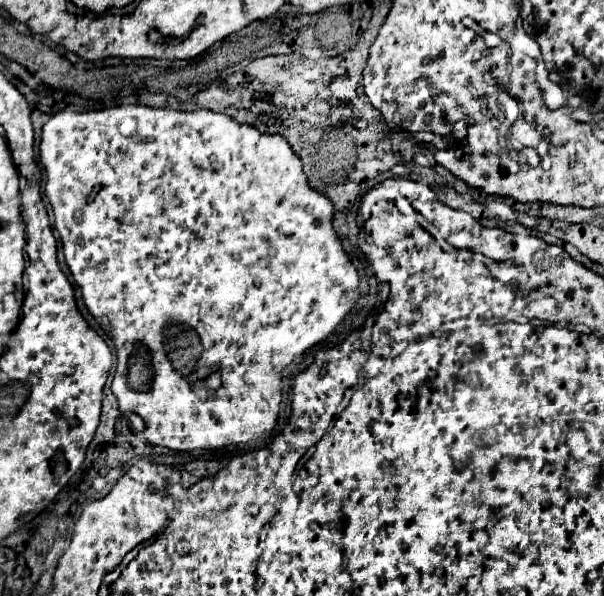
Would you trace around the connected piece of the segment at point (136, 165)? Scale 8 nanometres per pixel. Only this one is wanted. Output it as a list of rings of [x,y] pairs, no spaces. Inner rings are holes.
[[[121,104],[116,105],[114,108],[106,108],[106,110],[92,110],[92,112],[58,112],[54,114],[46,124],[44,124],[44,130],[42,130],[42,142],[40,142],[40,160],[46,168],[46,176],[48,176],[48,182],[46,182],[46,196],[54,208],[54,218],[56,218],[56,230],[60,232],[60,240],[62,240],[62,250],[64,250],[64,256],[66,256],[66,264],[72,272],[72,278],[74,282],[80,286],[82,290],[82,296],[84,296],[84,304],[86,308],[90,310],[90,314],[94,318],[102,318],[102,316],[108,316],[110,320],[110,332],[112,332],[112,342],[116,346],[116,356],[118,356],[118,366],[116,366],[116,374],[114,374],[114,382],[112,382],[112,392],[116,394],[118,398],[118,404],[120,404],[120,412],[136,412],[144,418],[146,422],[146,430],[144,430],[144,440],[148,440],[150,444],[158,444],[158,446],[166,446],[166,448],[172,448],[172,450],[180,450],[180,452],[192,452],[192,450],[200,450],[200,448],[206,448],[206,450],[214,450],[214,448],[222,448],[222,446],[230,446],[230,444],[246,444],[246,442],[252,442],[256,438],[260,438],[262,434],[266,434],[268,430],[272,430],[276,426],[276,416],[278,416],[278,404],[280,404],[280,382],[282,382],[282,370],[296,358],[300,356],[302,352],[306,352],[308,348],[312,348],[314,344],[318,344],[320,340],[324,340],[340,322],[342,318],[346,316],[346,312],[352,308],[352,302],[354,302],[354,290],[358,288],[358,272],[356,268],[352,266],[352,262],[348,260],[346,252],[342,250],[342,244],[332,228],[332,202],[312,190],[304,178],[304,172],[302,172],[302,162],[298,158],[298,154],[290,148],[290,144],[286,142],[284,136],[280,134],[262,134],[258,132],[256,128],[252,126],[246,126],[246,124],[238,124],[234,122],[232,118],[228,118],[226,114],[218,114],[218,112],[210,112],[210,110],[194,110],[194,112],[176,112],[176,110],[166,110],[166,108],[150,108],[150,106],[140,104]],[[136,346],[146,346],[148,352],[150,352],[150,366],[154,370],[154,376],[152,376],[152,386],[148,390],[142,390],[142,392],[134,392],[130,386],[128,386],[128,360],[130,356],[134,354]],[[214,370],[220,370],[220,382],[216,382],[214,376],[210,376]]]

